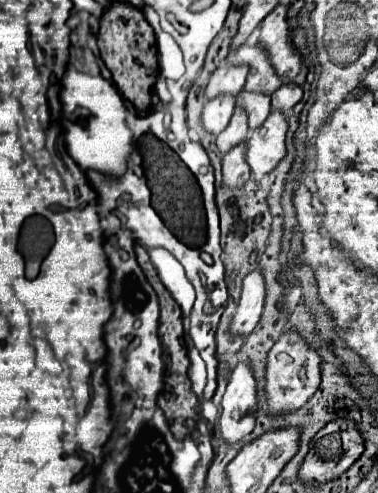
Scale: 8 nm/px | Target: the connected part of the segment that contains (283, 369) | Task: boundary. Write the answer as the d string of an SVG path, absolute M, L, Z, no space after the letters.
M285 332L267 356L265 370L265 396L269 406L269 416L285 416L293 410L299 410L315 394L321 382L321 358L307 346L297 332Z

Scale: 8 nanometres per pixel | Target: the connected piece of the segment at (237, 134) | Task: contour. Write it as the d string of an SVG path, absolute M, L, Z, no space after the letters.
M235 112L229 126L221 132L221 136L217 136L217 148L219 154L225 156L231 148L243 144L247 140L247 124L245 124L245 112Z

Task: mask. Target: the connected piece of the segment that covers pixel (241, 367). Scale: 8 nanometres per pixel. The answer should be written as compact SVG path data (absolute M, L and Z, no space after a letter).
M241 362L231 372L227 390L221 400L219 428L221 428L223 440L229 446L237 444L253 430L255 410L257 410L255 378L253 378L251 366L247 362Z

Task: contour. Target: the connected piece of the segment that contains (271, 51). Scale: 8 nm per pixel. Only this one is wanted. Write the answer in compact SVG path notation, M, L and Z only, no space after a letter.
M279 4L265 20L261 22L259 44L267 52L277 76L283 84L305 84L307 66L303 66L301 58L289 44L289 30L285 24L287 4Z

